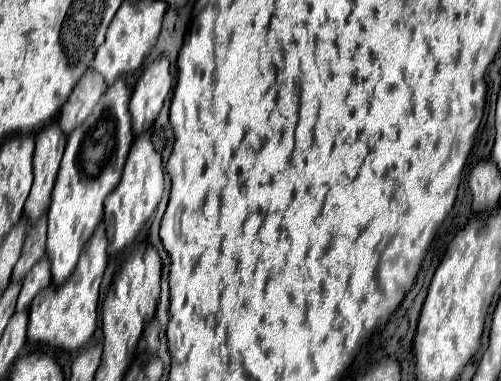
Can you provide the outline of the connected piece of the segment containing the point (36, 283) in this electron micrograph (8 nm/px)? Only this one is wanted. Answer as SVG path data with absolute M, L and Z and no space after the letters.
M42 257L32 271L24 277L22 281L22 291L20 291L20 299L18 299L18 309L20 311L28 311L32 299L36 297L38 291L42 291L44 287L48 287L52 283L52 273L50 273L50 261L48 257Z

